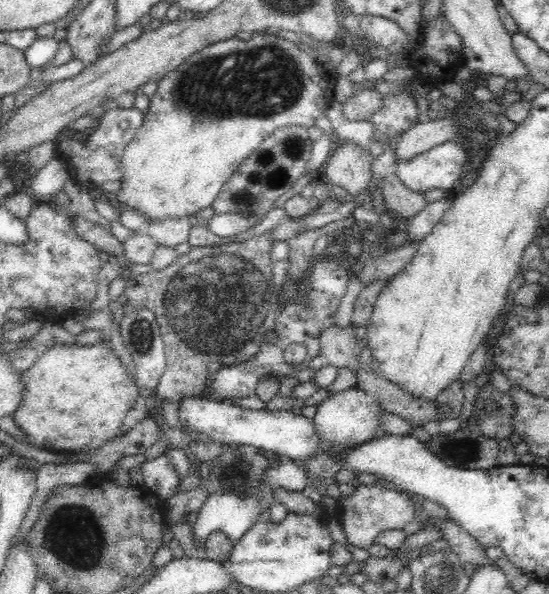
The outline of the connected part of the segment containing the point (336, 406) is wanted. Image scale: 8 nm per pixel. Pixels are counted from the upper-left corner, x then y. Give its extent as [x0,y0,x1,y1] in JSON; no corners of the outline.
[301,385,383,486]

